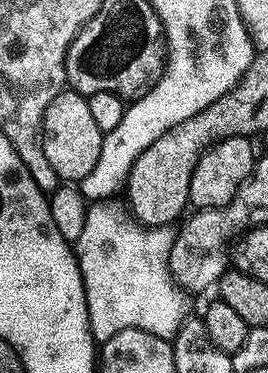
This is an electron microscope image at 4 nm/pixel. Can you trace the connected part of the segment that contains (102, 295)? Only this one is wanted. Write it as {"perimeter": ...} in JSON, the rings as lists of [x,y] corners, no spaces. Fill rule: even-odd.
{"perimeter":[[[119,197],[96,199],[87,207],[84,229],[81,230],[79,239],[73,243],[73,250],[79,260],[91,334],[95,336],[96,342],[107,342],[109,337],[121,333],[121,329],[141,329],[145,333],[153,333],[171,341],[189,318],[188,292],[176,283],[168,263],[171,245],[176,238],[176,232],[171,230],[170,226],[154,229],[144,227],[129,210],[128,204]]]}

